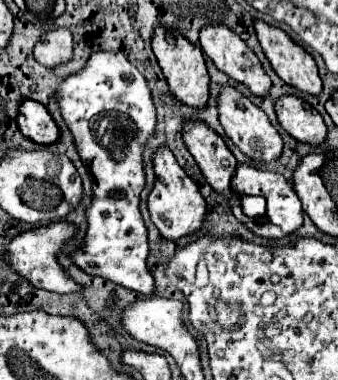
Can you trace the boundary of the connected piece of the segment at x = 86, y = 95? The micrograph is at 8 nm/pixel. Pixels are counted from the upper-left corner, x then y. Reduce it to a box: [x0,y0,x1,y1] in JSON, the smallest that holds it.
[57,51,157,297]

